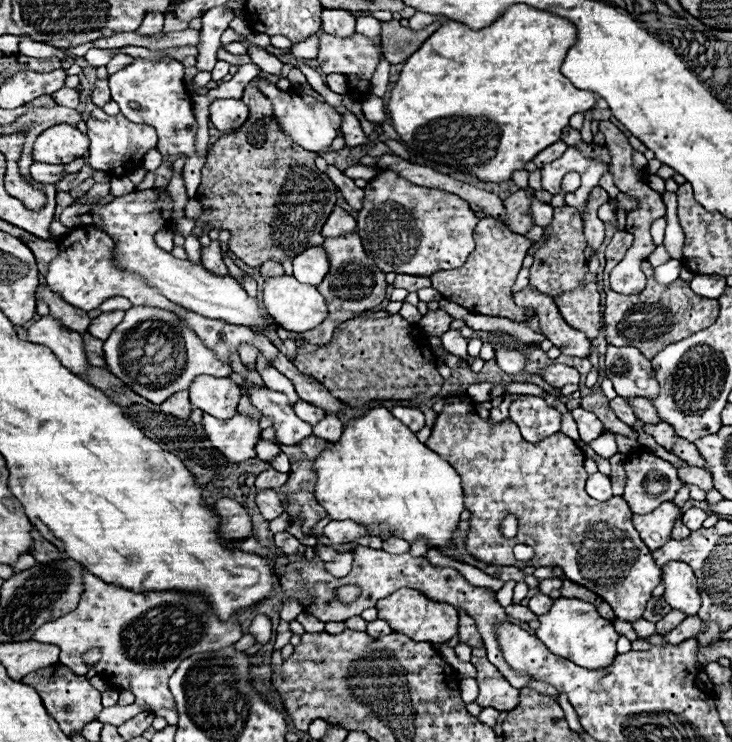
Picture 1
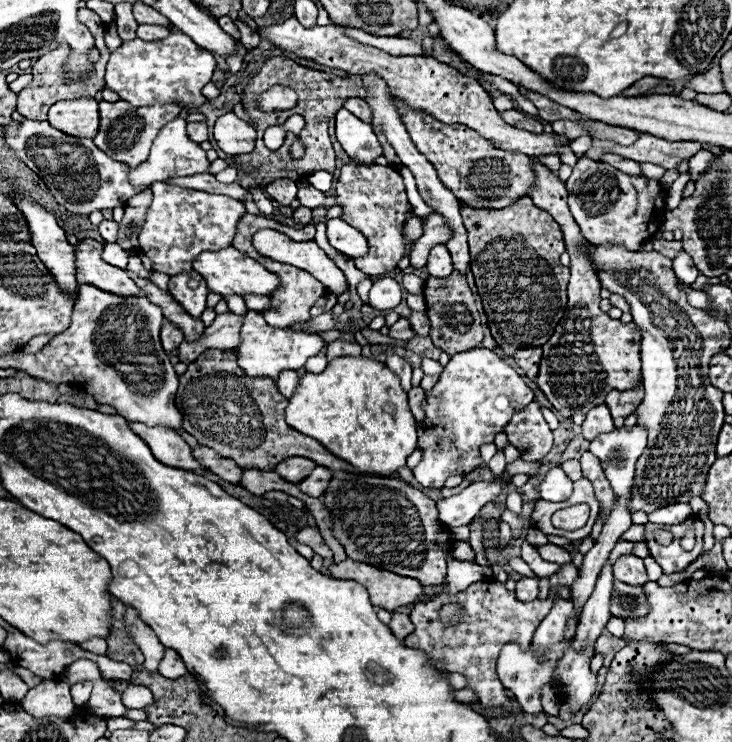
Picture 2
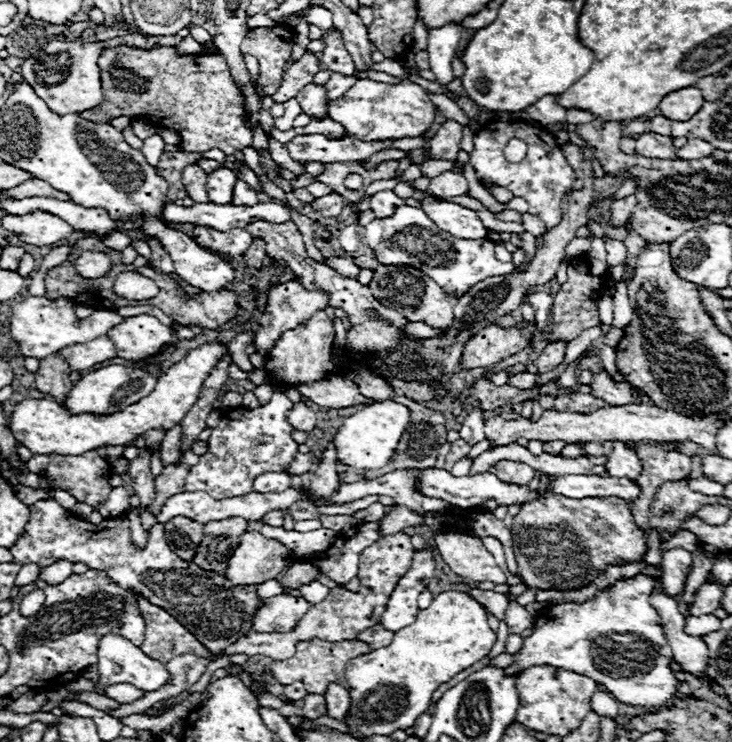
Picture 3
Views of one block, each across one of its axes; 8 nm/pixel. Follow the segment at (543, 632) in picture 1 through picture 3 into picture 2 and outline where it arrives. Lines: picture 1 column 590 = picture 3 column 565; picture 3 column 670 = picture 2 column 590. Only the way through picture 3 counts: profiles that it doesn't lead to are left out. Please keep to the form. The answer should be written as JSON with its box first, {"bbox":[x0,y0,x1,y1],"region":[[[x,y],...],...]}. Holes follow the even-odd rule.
{"bbox":[554,650,596,712],"region":[[[564,650],[564,656],[558,660],[554,682],[566,686],[566,702],[570,702],[572,710],[578,712],[584,704],[588,704],[596,690],[596,674],[590,672],[592,652],[574,652]]]}

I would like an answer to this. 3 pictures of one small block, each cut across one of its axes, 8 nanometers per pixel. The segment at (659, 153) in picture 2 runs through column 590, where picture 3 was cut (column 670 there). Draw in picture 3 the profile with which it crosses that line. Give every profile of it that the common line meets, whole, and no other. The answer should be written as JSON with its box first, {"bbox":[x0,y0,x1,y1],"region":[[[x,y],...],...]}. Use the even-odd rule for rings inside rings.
{"bbox":[636,132,674,160],"region":[[[648,132],[646,134],[640,134],[638,140],[636,140],[636,154],[644,156],[644,158],[660,158],[660,160],[666,160],[666,158],[674,158],[674,150],[660,144],[654,136],[650,136]]]}

